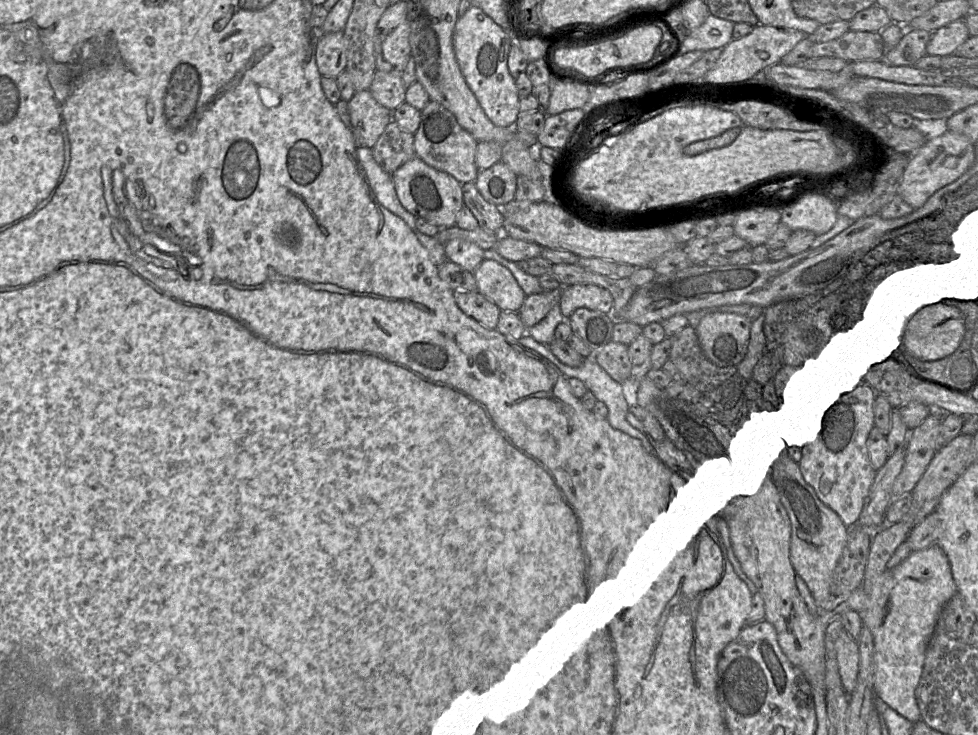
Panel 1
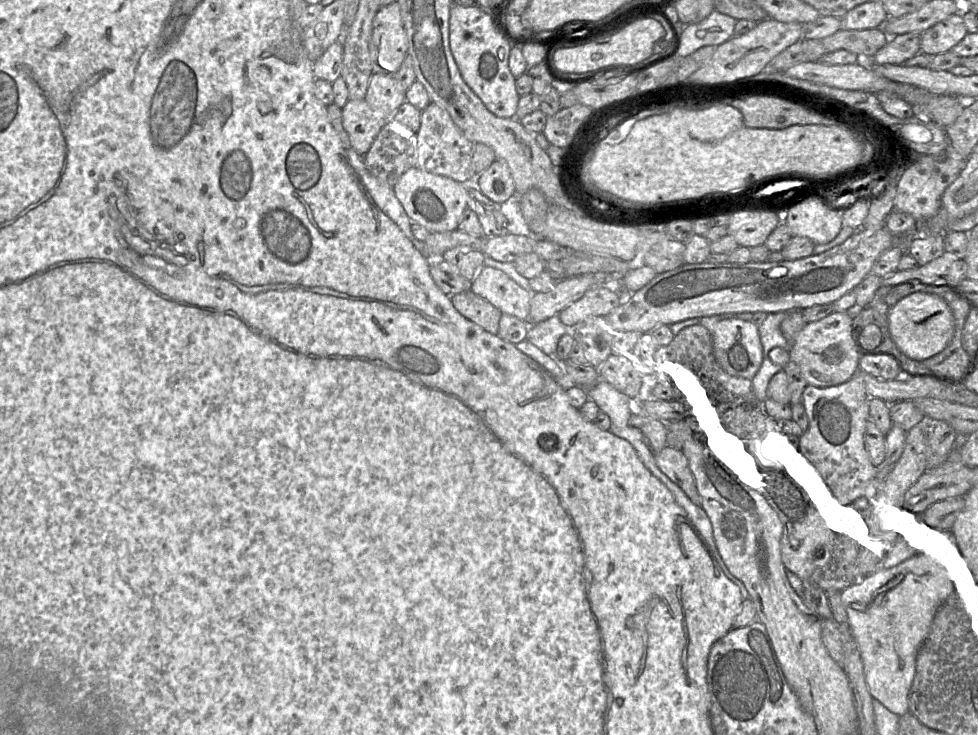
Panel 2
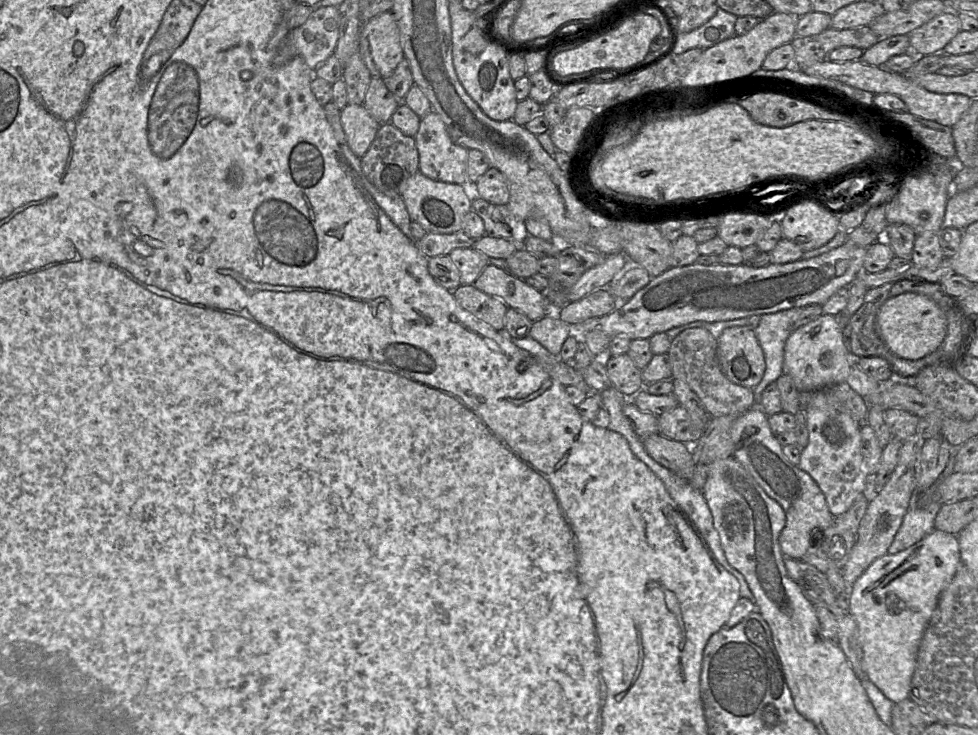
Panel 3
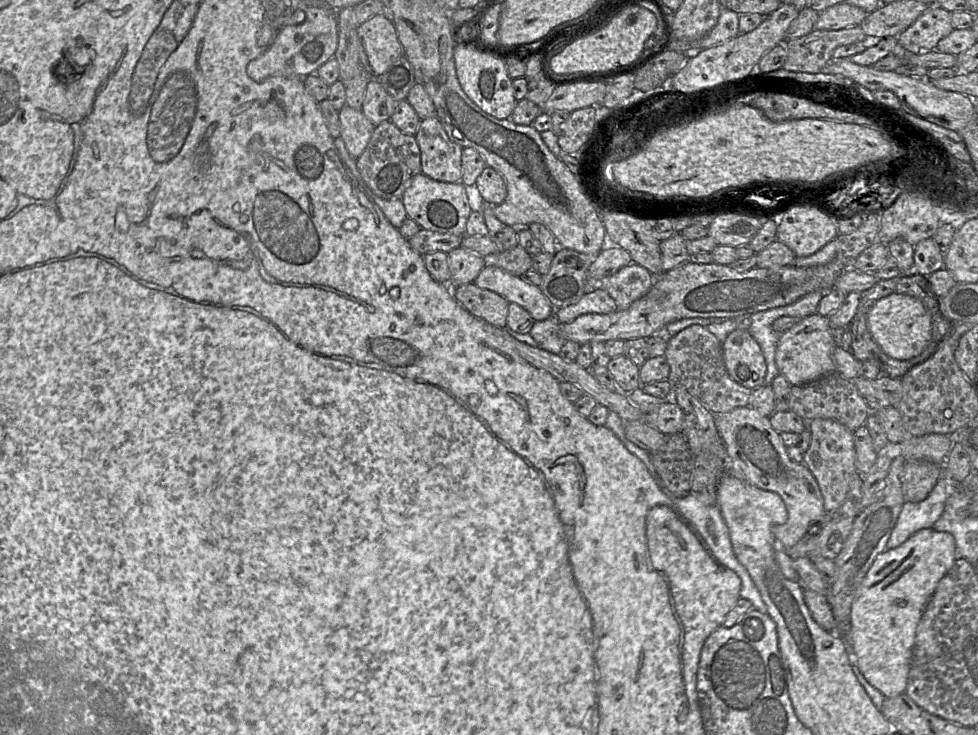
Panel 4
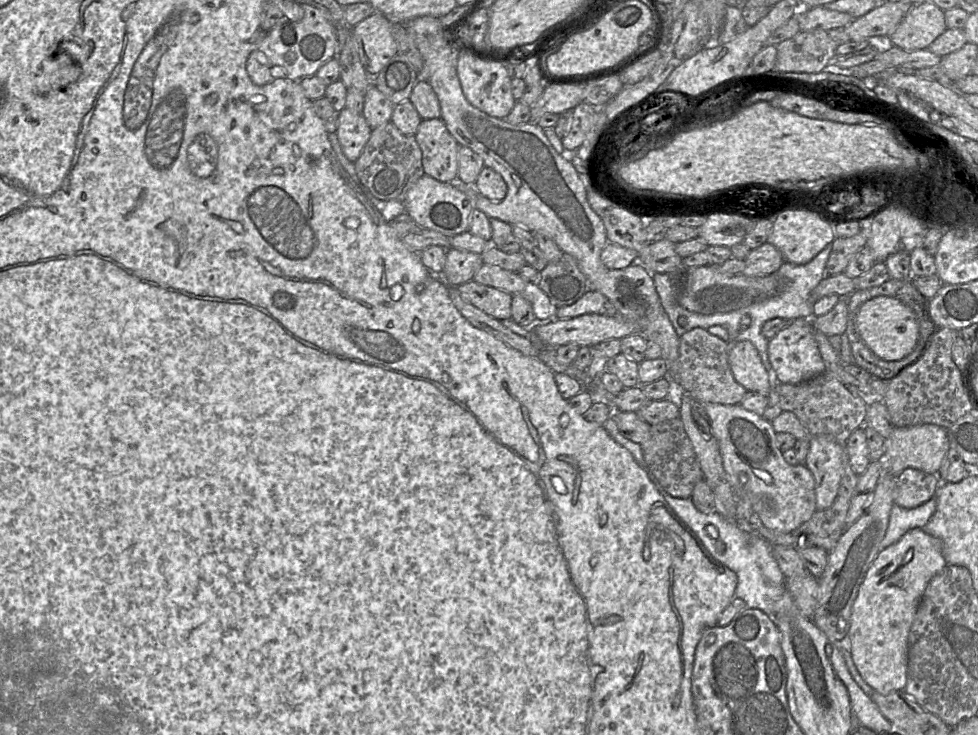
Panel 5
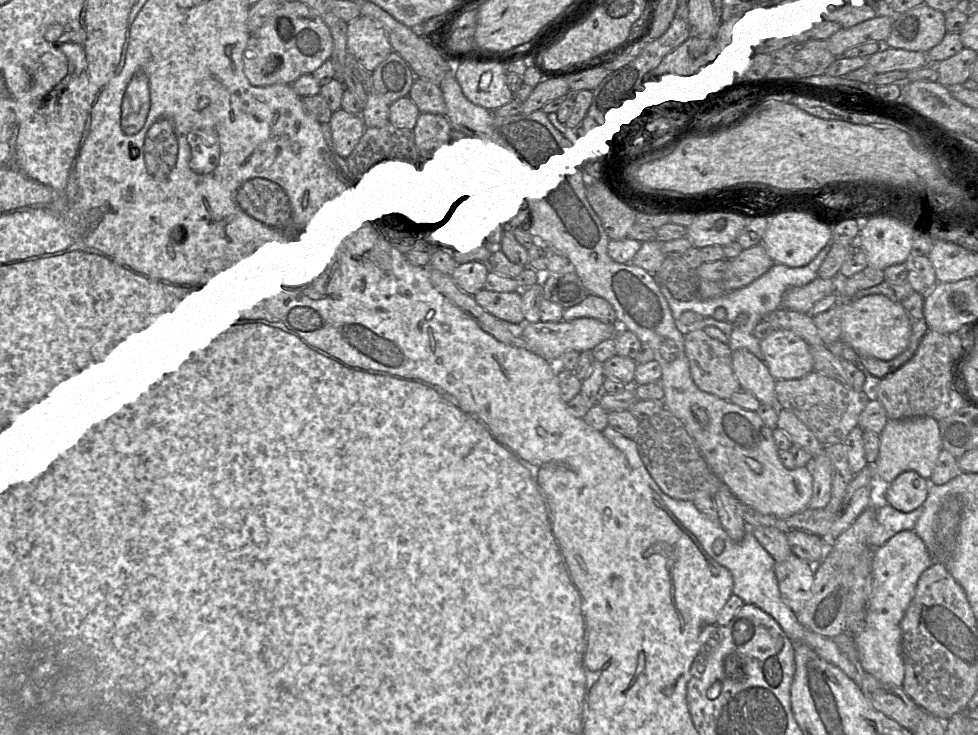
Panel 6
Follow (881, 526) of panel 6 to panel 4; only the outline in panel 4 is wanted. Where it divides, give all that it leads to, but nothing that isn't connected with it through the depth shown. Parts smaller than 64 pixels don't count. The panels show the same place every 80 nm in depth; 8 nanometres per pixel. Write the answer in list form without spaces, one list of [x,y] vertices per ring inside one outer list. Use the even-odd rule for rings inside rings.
[[[942,466],[942,476],[926,499],[920,502],[905,502],[895,527],[886,544],[886,550],[894,549],[921,529],[932,528],[944,511],[945,502],[954,485]]]

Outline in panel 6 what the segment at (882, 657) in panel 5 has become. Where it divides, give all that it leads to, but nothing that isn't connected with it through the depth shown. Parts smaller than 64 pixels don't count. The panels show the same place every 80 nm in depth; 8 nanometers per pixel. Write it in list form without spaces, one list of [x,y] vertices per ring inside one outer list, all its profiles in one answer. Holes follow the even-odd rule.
[[[913,530],[897,533],[874,550],[872,560],[872,592],[867,603],[866,626],[854,637],[858,651],[858,667],[877,680],[902,687],[904,662],[900,622],[914,594],[922,572],[934,563],[924,541]]]

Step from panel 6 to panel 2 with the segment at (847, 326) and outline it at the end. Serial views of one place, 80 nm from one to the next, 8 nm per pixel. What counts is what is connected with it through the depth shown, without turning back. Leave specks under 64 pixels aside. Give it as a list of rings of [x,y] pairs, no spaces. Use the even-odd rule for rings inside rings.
[[[914,292],[889,308],[889,332],[898,349],[914,360],[924,360],[942,352],[954,333],[954,318],[948,304],[938,295]]]

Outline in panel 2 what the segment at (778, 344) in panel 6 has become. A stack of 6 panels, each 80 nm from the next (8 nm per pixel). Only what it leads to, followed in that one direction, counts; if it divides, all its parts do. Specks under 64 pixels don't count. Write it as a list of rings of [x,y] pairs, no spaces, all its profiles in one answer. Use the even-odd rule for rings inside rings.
[[[833,312],[821,320],[805,324],[789,349],[790,361],[796,363],[808,385],[825,388],[849,381],[859,371],[862,356],[852,335],[852,317]]]

